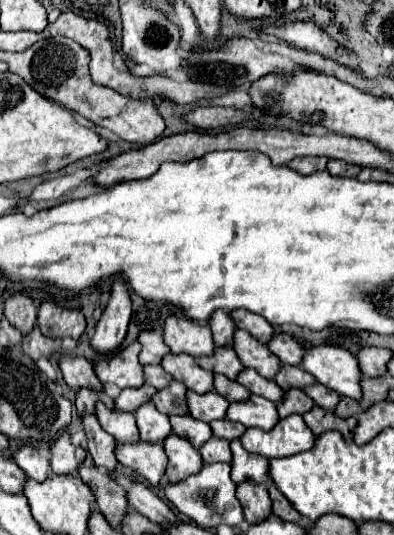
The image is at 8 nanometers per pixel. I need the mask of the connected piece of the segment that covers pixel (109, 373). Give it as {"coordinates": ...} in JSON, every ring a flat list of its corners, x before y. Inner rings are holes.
{"coordinates":[[134,341,132,345,116,351,112,357,108,355,104,361,94,365,94,371,102,383,114,383,120,389,124,387,138,387,144,385,144,373,138,365,140,343]]}

